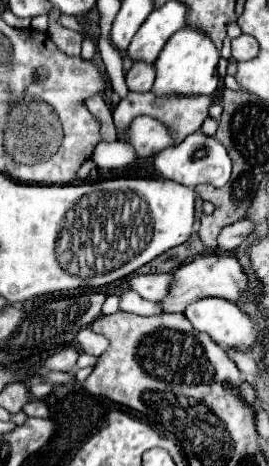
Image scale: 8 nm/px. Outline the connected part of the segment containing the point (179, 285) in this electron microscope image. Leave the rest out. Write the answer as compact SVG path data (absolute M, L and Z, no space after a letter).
M203 253L203 255L197 255L191 263L185 263L173 271L173 281L171 281L169 293L167 293L167 297L163 297L159 301L159 305L167 313L179 313L179 311L185 311L185 307L191 301L197 301L199 297L223 297L227 301L237 301L241 295L247 295L247 293L249 293L247 275L243 273L243 269L235 257Z

